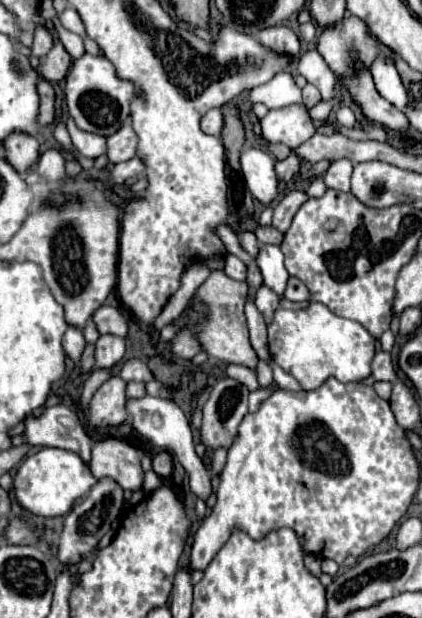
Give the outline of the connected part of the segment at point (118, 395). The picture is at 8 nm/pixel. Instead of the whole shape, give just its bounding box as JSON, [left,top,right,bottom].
[86,376,126,428]

